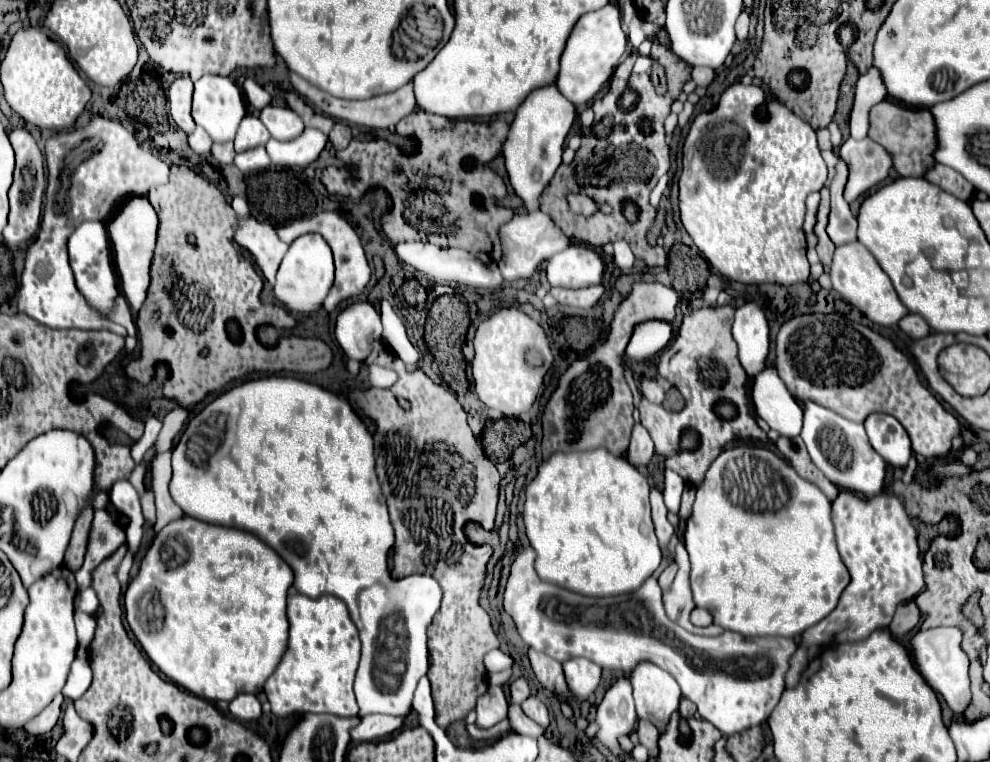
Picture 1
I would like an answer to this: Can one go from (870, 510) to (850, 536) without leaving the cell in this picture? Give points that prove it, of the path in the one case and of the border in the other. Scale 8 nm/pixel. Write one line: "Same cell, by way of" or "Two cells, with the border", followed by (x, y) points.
Same cell, by way of (865, 525)

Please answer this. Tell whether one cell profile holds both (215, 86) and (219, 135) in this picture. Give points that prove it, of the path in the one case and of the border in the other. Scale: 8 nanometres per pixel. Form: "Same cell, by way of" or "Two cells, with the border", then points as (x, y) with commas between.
Same cell, by way of (214, 111)

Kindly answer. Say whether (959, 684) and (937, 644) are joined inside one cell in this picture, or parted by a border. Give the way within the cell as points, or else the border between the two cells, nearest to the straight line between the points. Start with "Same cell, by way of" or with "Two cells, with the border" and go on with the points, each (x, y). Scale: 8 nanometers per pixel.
Same cell, by way of (947, 664)

